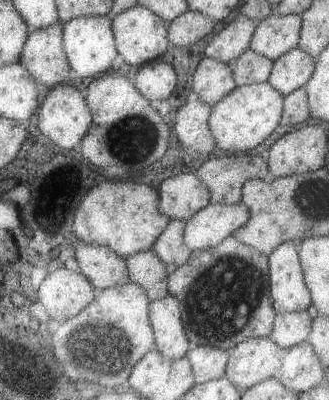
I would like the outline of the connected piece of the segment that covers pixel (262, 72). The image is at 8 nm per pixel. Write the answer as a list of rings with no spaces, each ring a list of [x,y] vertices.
[[[249,48],[232,64],[236,84],[239,87],[267,83],[275,63],[269,56],[261,55]]]

